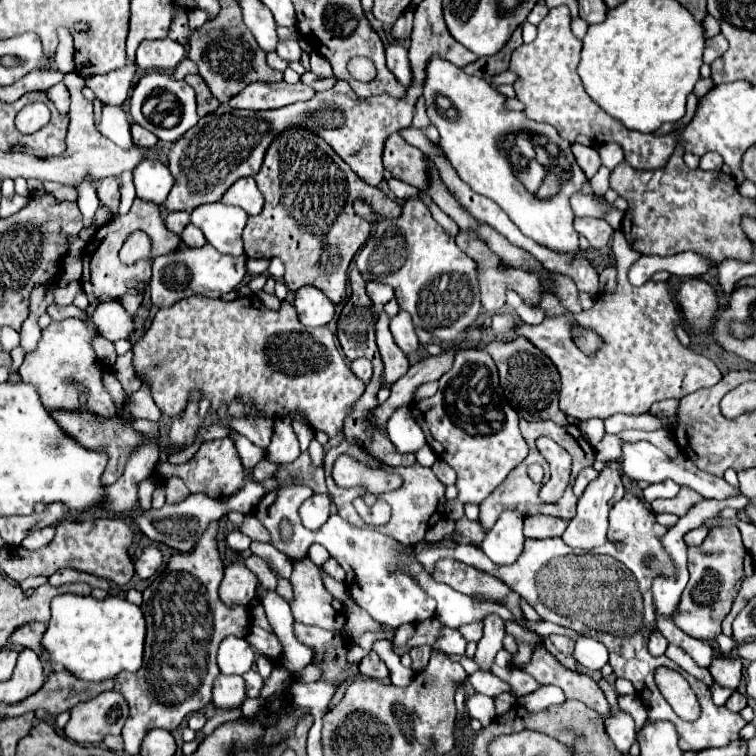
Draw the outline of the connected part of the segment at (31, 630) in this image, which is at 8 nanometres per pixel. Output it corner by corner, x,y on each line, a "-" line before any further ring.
40,622
22,624
20,628
16,628
16,632
12,632
12,636
10,636
8,640
14,642
14,644
32,648
32,650
38,652
42,658
46,658
46,654
42,652
42,646
40,646
40,640
42,640
44,630
46,630
46,624
40,624

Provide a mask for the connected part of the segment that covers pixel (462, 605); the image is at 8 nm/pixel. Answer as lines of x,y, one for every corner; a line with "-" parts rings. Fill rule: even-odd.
406,562
404,568
412,576
416,576
418,584
428,592
428,596
432,596
438,602
436,618
448,628
460,628
464,624
476,622
476,620
482,622
488,614
498,614
504,621
510,620
517,623
517,618
502,604
480,602
480,600
474,600
466,594
452,590
446,584
438,584
438,582
434,582
434,578
430,578
424,572
424,568
420,568
420,564

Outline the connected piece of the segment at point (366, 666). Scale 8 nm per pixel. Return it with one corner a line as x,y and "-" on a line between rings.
370,652
370,654
360,662
360,674
366,674
366,676
370,676
370,678
374,678
374,680
386,680
389,676
389,671
384,662
382,662
374,652

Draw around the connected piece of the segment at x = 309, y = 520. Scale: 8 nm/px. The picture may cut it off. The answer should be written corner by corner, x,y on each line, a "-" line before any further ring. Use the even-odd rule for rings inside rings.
314,494
310,496
302,508
300,508
300,518
302,518
302,524
308,528
308,530
318,530
324,526
324,522
328,520
330,516
330,496
328,494

